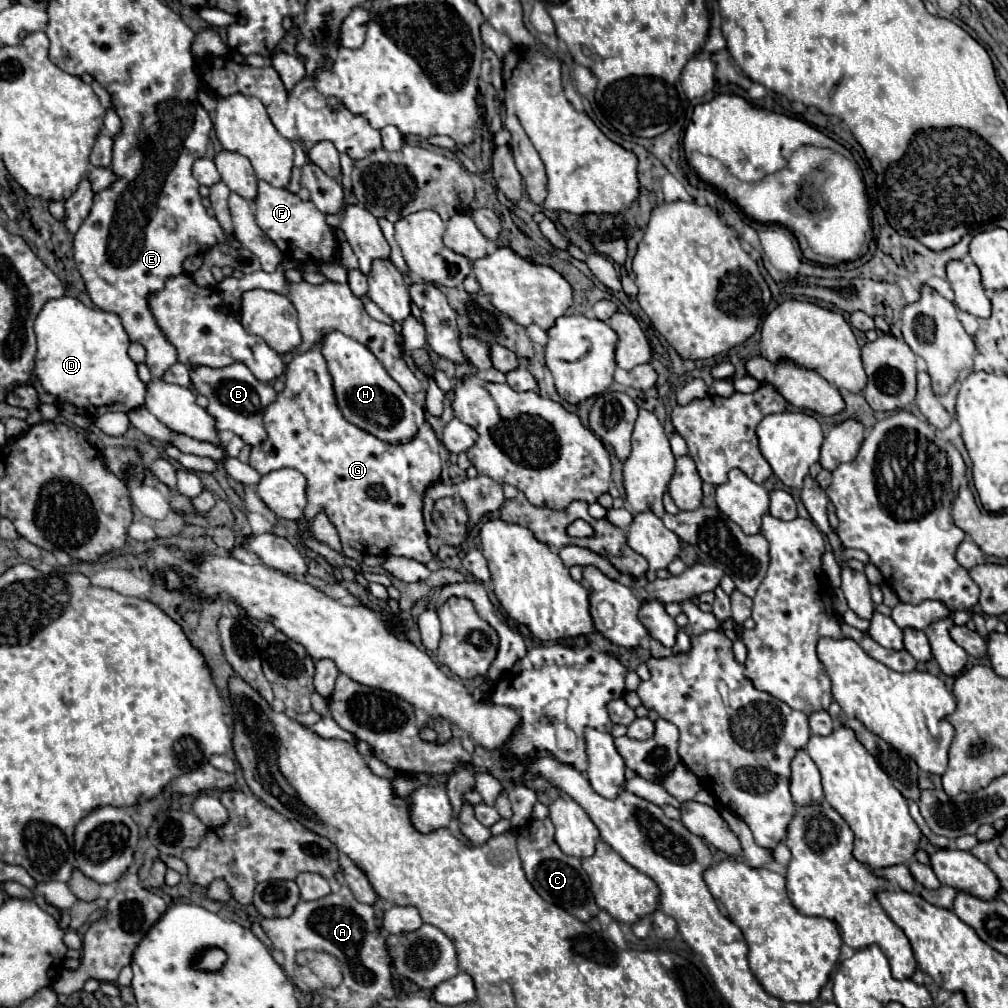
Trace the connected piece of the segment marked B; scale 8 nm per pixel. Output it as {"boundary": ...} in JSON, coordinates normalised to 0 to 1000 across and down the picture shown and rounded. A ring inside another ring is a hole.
{"boundary":[[[230,360],[220,366],[208,366],[208,364],[194,364],[188,368],[192,384],[206,394],[206,410],[214,416],[214,424],[218,428],[230,428],[236,434],[240,434],[246,441],[258,441],[266,434],[262,428],[262,408],[268,400],[274,398],[274,388],[270,382],[256,378],[250,368],[242,360]]]}

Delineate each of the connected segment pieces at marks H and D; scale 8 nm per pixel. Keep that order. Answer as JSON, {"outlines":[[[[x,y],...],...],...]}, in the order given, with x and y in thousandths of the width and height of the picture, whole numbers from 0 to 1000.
{"outlines":[[[[327,330],[317,340],[319,352],[325,358],[325,368],[331,376],[331,388],[333,398],[339,408],[339,412],[353,424],[369,430],[371,434],[383,438],[383,439],[405,439],[415,428],[414,420],[421,420],[421,405],[415,403],[401,386],[385,372],[381,362],[361,344],[359,340],[343,334],[341,330]]],[[[60,295],[42,305],[34,328],[38,334],[36,374],[48,390],[75,400],[91,414],[143,402],[145,382],[137,376],[135,360],[125,350],[129,336],[117,313],[85,305],[73,295]]]]}

